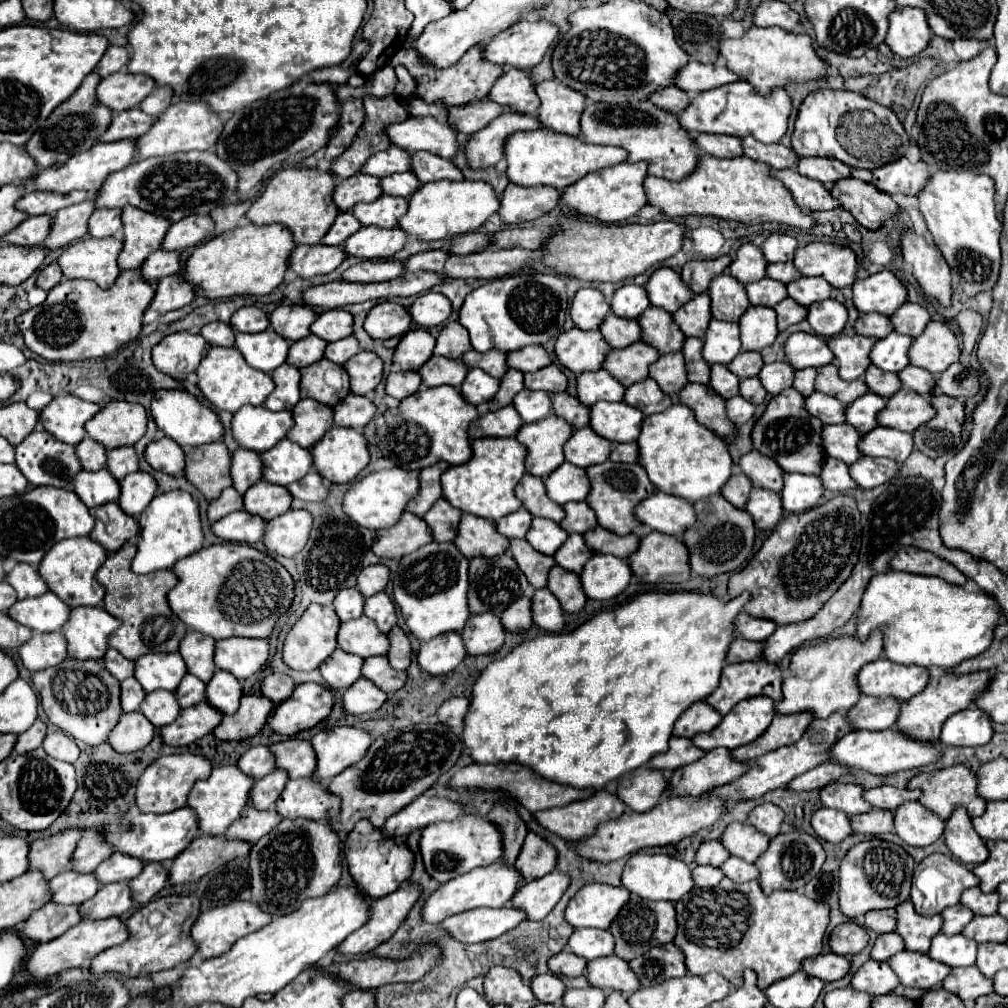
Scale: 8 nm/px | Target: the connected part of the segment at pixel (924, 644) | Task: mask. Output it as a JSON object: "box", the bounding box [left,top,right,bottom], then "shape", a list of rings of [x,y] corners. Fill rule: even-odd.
{"box":[856,571,1002,669],"shape":[[[888,571],[874,575],[870,581],[862,605],[860,605],[860,617],[856,621],[856,633],[860,639],[866,639],[868,633],[876,627],[884,627],[884,655],[902,665],[922,665],[922,667],[942,667],[952,669],[958,663],[982,655],[986,647],[990,647],[990,641],[994,641],[994,627],[998,625],[1002,617],[1002,609],[996,605],[992,595],[986,595],[984,591],[970,593],[960,585],[946,583],[942,579],[926,577],[926,575],[914,575],[914,573],[900,573],[900,571]]]}

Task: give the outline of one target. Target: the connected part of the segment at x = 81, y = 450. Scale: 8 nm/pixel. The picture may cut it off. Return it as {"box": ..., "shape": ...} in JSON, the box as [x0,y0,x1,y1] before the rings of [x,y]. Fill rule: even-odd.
{"box":[76,437,106,471],"shape":[[[84,437],[82,443],[76,445],[76,455],[86,471],[98,471],[106,465],[106,449],[90,437]]]}

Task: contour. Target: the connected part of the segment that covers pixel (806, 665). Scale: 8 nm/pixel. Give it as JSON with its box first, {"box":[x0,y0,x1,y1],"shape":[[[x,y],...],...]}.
{"box":[776,631,882,719],"shape":[[[874,631],[870,639],[860,641],[856,635],[830,635],[830,639],[818,639],[818,643],[808,643],[800,647],[790,659],[790,677],[782,683],[784,699],[776,705],[778,713],[798,713],[810,711],[818,719],[826,719],[832,713],[846,713],[860,699],[858,691],[858,671],[882,657],[882,631]]]}

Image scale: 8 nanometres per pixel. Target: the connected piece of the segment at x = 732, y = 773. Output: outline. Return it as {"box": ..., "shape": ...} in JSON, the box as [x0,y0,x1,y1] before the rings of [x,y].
{"box":[668,747,748,795],"shape":[[[726,747],[708,751],[696,763],[676,769],[670,775],[668,791],[674,795],[700,795],[718,785],[732,783],[738,775],[748,771],[748,763],[738,763],[732,759],[732,753]]]}

